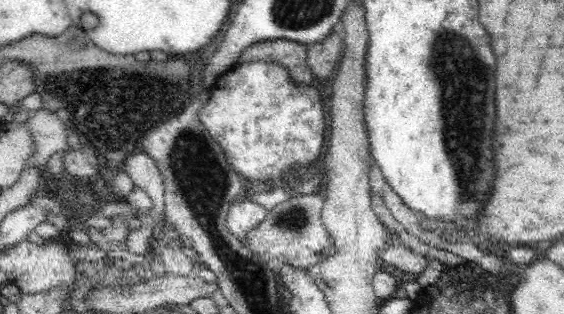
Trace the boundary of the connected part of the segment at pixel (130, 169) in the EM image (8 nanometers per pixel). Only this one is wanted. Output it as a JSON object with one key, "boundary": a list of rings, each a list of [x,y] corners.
{"boundary":[[[144,149],[138,150],[134,156],[128,156],[123,160],[120,170],[128,175],[134,186],[144,190],[152,198],[153,207],[150,210],[152,217],[165,218],[165,186],[162,173]]]}

